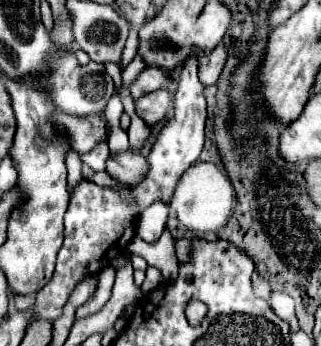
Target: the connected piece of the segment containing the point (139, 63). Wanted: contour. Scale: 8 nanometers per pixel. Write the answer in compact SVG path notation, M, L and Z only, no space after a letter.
M136 55L133 61L129 63L125 69L122 71L122 80L124 83L124 86L129 87L129 85L136 79L137 75L145 68L146 64L139 57L139 55Z

